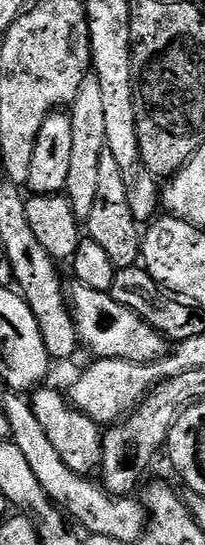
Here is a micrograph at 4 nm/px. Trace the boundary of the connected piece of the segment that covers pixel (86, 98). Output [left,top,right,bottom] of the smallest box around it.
[65,74,106,221]

